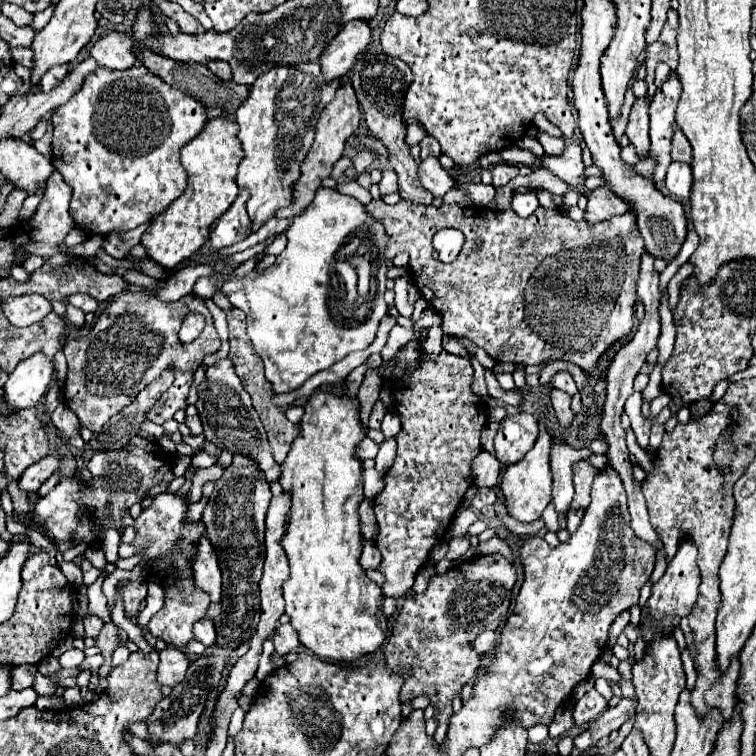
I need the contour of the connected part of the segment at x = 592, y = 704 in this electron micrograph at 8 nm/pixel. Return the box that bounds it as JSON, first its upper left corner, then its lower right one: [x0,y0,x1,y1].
[573,688,607,726]

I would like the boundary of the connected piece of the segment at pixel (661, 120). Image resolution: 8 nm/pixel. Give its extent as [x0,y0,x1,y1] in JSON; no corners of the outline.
[647,70,681,184]

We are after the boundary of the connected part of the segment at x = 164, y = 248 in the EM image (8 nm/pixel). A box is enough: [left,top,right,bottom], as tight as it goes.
[141,118,241,268]

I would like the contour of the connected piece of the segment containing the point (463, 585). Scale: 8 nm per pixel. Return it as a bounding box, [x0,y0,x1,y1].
[383,554,517,742]

